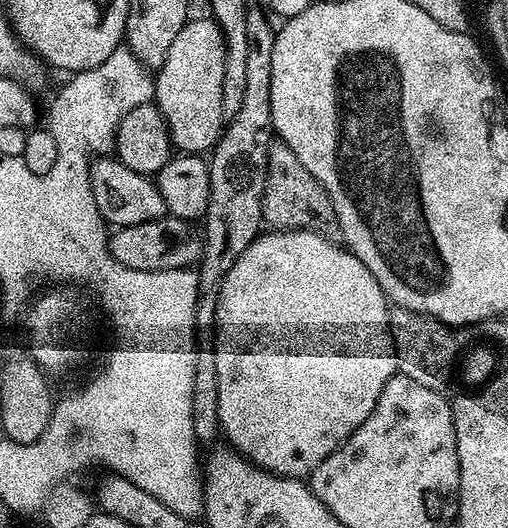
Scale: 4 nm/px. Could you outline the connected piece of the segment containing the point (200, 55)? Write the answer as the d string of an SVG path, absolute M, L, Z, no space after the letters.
M192 17L177 32L163 65L154 75L154 105L167 122L171 144L185 154L206 155L214 150L223 134L225 119L221 112L221 80L225 76L225 40L214 18Z

